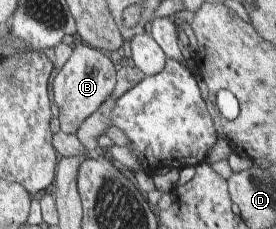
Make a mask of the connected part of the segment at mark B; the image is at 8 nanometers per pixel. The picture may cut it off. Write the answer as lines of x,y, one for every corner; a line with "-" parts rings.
77,43
70,59
52,81
52,97
59,109
60,129
75,135
80,125
108,99
116,87
118,65
108,58
108,54
89,45

